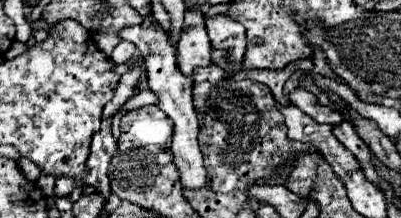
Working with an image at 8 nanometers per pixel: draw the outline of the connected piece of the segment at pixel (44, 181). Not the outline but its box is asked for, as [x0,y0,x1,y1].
[37,175,55,197]

